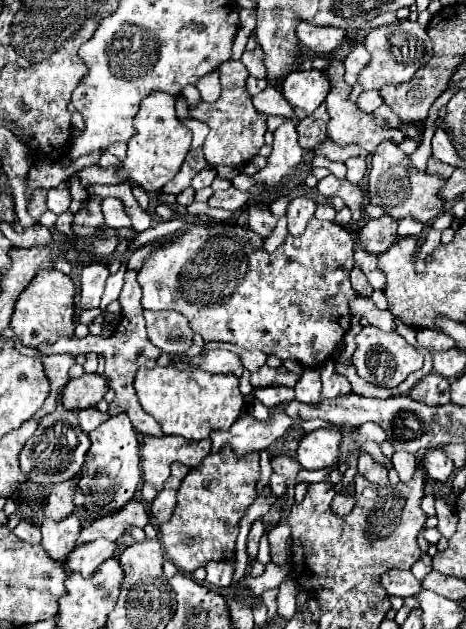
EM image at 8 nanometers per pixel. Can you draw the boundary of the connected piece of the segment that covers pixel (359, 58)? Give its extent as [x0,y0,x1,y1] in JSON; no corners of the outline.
[345,44,371,86]

